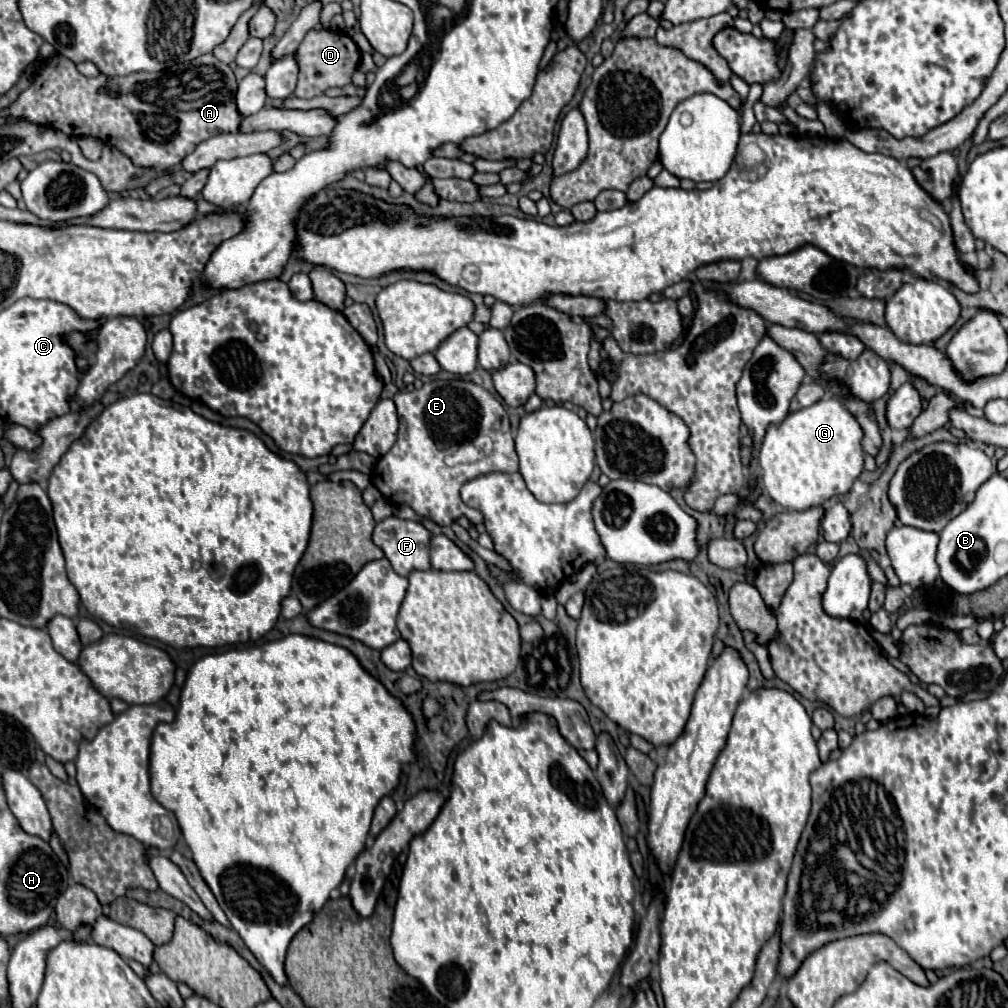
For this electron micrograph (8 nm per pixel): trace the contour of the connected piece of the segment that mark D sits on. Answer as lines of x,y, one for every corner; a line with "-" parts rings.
312,30
312,32
306,34
300,48
296,50
296,58
298,58
298,64
300,64
296,96
298,98
314,98
314,96
322,94
326,88
350,84
352,72
360,64
360,50
352,42
352,38
346,36
344,32

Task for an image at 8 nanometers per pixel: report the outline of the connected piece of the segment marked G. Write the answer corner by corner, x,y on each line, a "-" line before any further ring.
834,396
790,412
780,424
772,424
762,440
758,460
764,470
766,494
782,508
796,512
846,494
864,470
862,438
864,430
856,416

